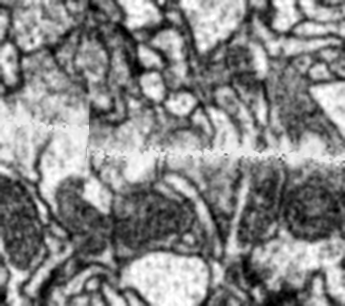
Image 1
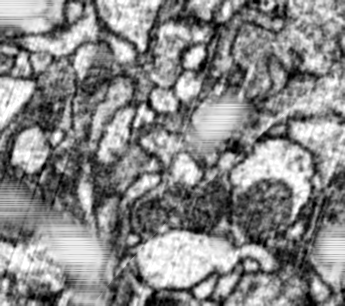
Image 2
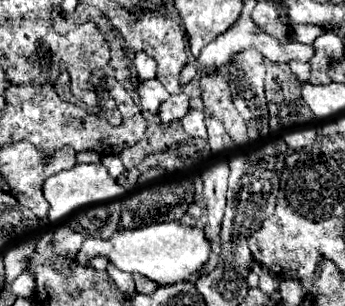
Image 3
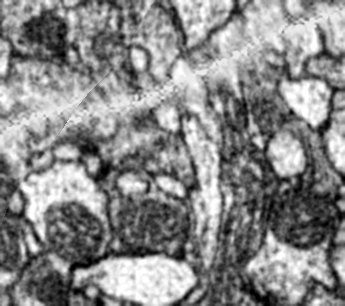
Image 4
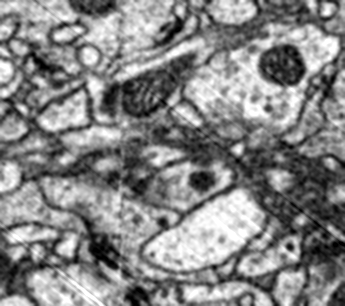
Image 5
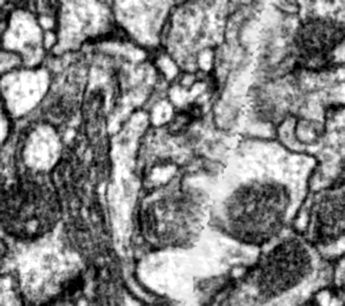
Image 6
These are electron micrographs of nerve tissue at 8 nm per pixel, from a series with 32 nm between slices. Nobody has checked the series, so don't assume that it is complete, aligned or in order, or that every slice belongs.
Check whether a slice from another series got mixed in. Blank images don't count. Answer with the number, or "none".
5

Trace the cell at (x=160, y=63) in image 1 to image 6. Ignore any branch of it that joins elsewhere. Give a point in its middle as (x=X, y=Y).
(x=205, y=59)

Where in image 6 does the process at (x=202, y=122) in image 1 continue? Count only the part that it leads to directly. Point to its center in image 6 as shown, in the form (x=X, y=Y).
(x=165, y=112)

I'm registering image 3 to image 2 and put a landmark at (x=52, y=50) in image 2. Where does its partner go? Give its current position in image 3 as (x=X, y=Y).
(x=288, y=57)

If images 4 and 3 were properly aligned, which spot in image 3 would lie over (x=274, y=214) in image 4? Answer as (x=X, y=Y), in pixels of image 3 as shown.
(x=283, y=184)

